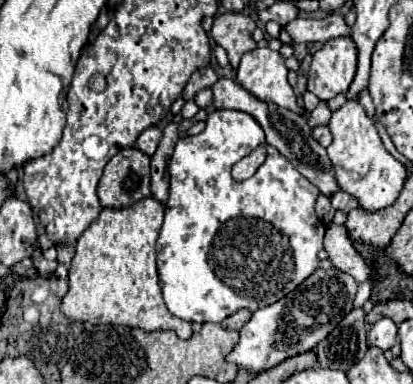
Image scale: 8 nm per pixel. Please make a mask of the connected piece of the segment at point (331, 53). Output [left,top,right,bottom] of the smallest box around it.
[308,36,358,100]

